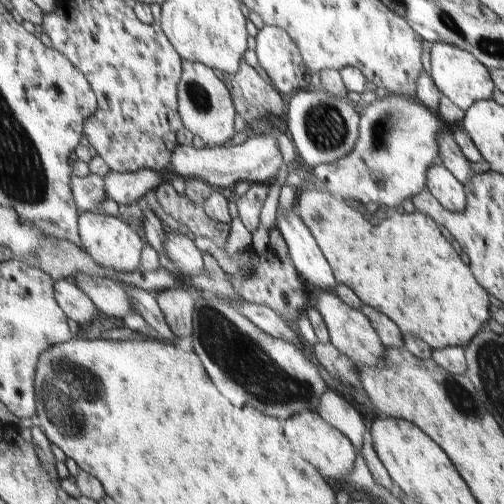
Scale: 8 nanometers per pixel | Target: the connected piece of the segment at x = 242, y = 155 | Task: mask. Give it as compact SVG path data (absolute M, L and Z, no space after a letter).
M264 128L259 130L257 136L247 139L244 143L236 146L223 146L221 148L195 148L193 145L179 145L173 152L173 160L170 172L175 176L188 179L190 177L201 178L213 186L231 188L246 180L249 184L272 184L283 166L283 156L277 146L275 134L279 133L276 129L269 130Z

